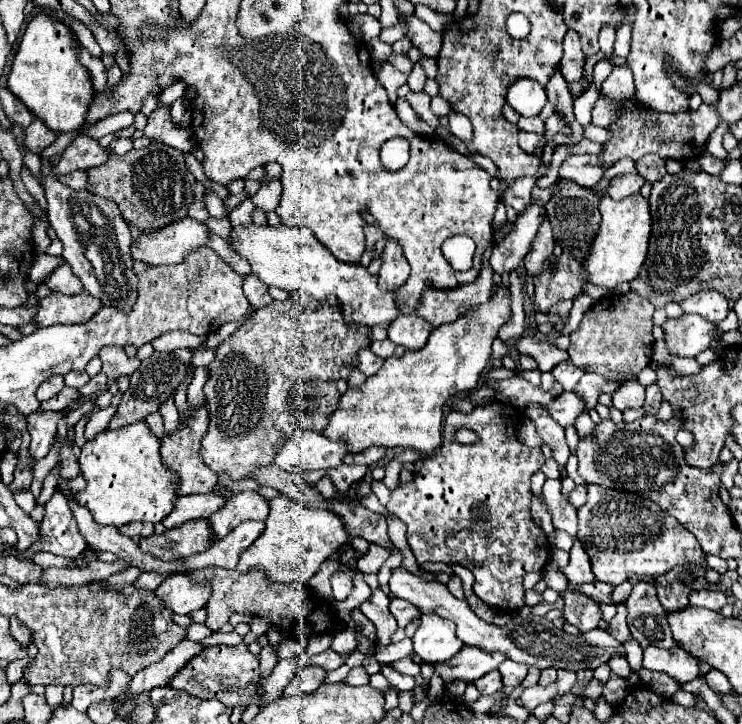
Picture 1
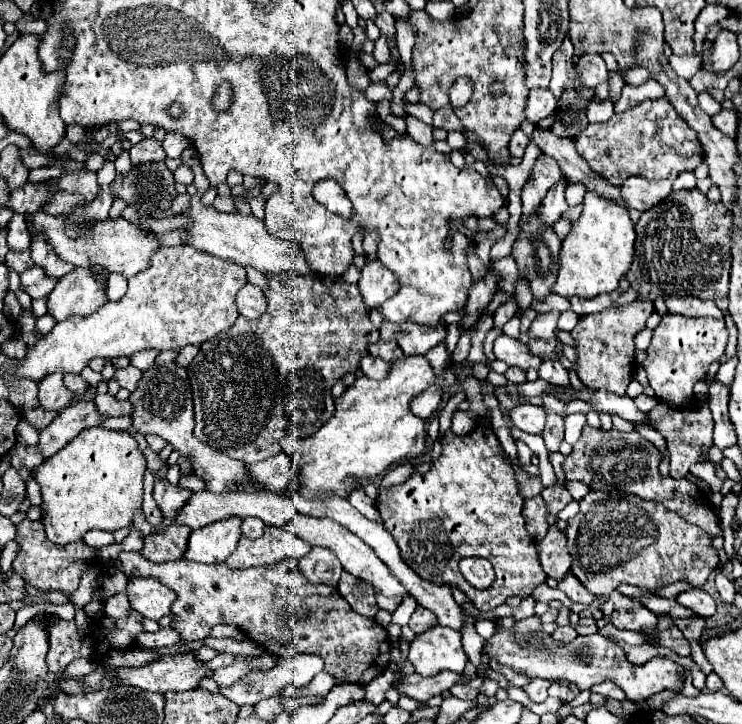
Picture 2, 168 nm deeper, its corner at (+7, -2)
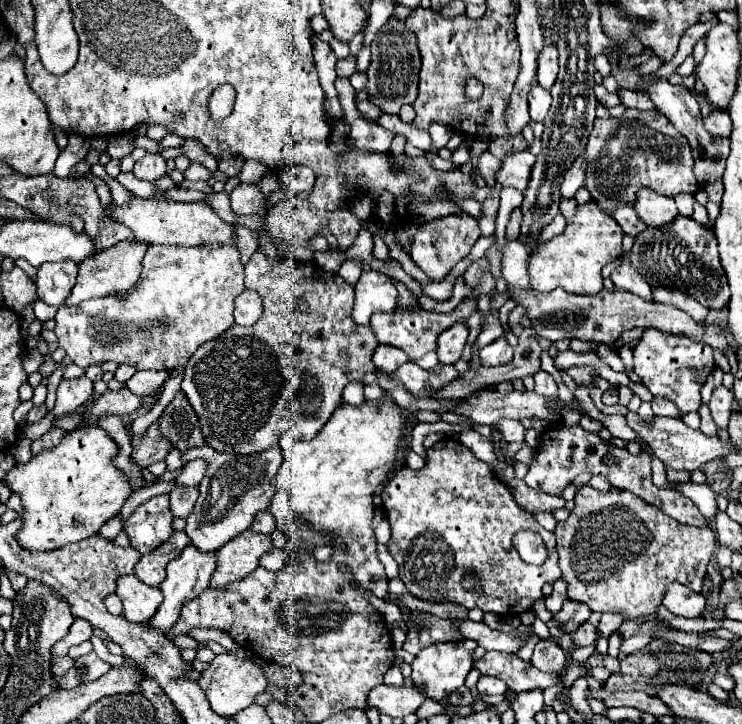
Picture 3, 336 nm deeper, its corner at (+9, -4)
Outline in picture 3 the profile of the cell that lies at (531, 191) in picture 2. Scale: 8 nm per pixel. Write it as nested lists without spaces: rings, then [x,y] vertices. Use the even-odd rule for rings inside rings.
[[[528,149],[522,151],[520,155],[510,155],[508,159],[502,161],[500,171],[496,173],[496,181],[502,187],[514,187],[520,193],[526,193],[534,163],[536,163],[536,157]]]

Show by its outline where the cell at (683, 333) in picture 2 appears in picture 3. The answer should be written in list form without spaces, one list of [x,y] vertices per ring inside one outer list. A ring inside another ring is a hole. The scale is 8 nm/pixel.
[[[646,329],[640,343],[632,351],[634,351],[634,373],[638,373],[638,377],[652,395],[670,399],[678,407],[680,415],[698,411],[700,387],[716,367],[710,345],[706,345],[700,339],[692,339],[688,335],[674,335],[662,329]]]

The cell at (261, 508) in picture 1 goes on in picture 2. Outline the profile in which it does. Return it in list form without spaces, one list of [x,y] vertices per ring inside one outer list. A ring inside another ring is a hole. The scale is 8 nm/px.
[[[230,517],[192,531],[184,559],[198,563],[224,563],[240,539],[240,521]]]

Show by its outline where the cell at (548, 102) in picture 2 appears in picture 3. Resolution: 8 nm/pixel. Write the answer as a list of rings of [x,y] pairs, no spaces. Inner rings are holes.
[[[540,85],[532,87],[530,95],[528,95],[528,103],[530,103],[530,117],[532,121],[544,121],[548,109],[550,109],[550,93],[546,89],[542,89]]]

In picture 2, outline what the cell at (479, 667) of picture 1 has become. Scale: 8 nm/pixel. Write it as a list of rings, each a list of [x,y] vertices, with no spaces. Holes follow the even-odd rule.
[[[442,671],[436,677],[418,677],[418,673],[414,673],[408,677],[398,677],[396,691],[414,701],[428,701],[430,697],[440,695],[442,691],[456,685],[460,679],[462,675],[450,673],[450,671]]]

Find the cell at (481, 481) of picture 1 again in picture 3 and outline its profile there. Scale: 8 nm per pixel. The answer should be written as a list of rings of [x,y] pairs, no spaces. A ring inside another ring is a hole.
[[[446,439],[434,443],[428,449],[424,469],[420,471],[398,469],[388,481],[388,485],[384,487],[380,497],[392,527],[388,551],[392,553],[392,557],[400,567],[400,579],[406,583],[408,591],[418,599],[424,599],[424,601],[450,599],[464,605],[466,609],[480,607],[484,613],[494,611],[504,617],[510,613],[522,613],[532,609],[534,601],[544,597],[542,585],[554,583],[560,577],[558,553],[554,547],[556,545],[554,533],[540,527],[532,515],[522,511],[514,501],[508,485],[492,473],[488,463],[480,461],[462,443],[448,445]],[[522,529],[532,529],[544,539],[544,545],[548,549],[548,559],[542,565],[530,565],[522,561],[518,551],[514,549],[512,537]],[[468,569],[476,569],[482,577],[482,587],[478,591],[466,591],[460,585],[460,579]]]

